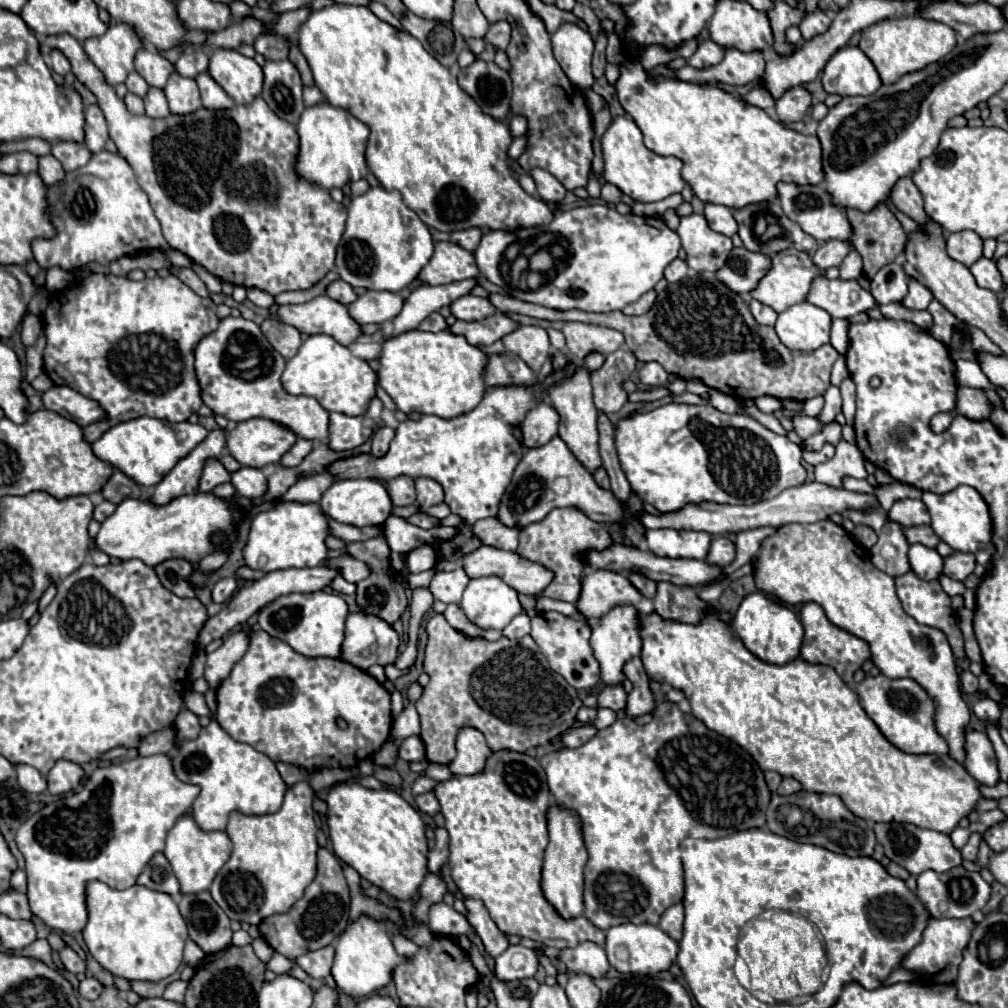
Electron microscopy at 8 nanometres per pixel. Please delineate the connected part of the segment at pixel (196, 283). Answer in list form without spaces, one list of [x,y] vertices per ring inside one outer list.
[[[171,266],[171,274],[177,276],[183,284],[187,284],[193,292],[197,292],[199,296],[209,296],[207,286],[201,282],[201,278],[191,270],[191,268],[179,268],[179,266]]]

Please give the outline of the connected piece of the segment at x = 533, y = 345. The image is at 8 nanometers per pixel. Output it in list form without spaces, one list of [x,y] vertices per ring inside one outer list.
[[[519,326],[515,332],[507,334],[503,340],[507,352],[517,354],[535,374],[541,370],[543,362],[551,354],[549,336],[539,326]]]

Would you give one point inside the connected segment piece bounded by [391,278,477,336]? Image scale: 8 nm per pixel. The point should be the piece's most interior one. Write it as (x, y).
(427, 299)

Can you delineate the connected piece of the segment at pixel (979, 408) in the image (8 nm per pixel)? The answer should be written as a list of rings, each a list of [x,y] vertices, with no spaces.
[[[961,386],[957,392],[957,412],[973,418],[973,420],[987,420],[993,406],[985,394],[985,390],[979,388],[967,388]]]

